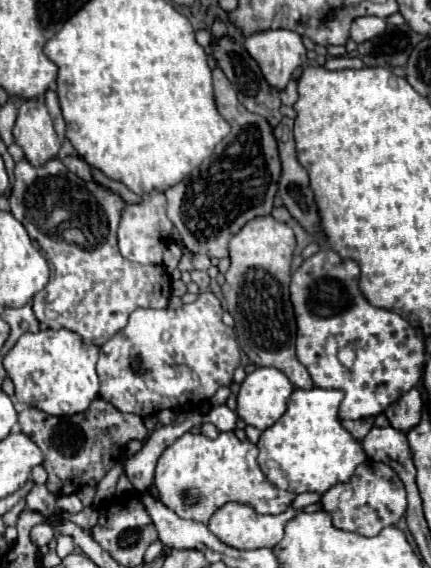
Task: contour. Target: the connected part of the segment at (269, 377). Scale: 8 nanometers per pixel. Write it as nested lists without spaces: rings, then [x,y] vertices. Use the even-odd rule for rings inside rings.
[[[256,368],[240,386],[236,414],[246,424],[266,430],[284,416],[292,392],[292,382],[278,368]]]

